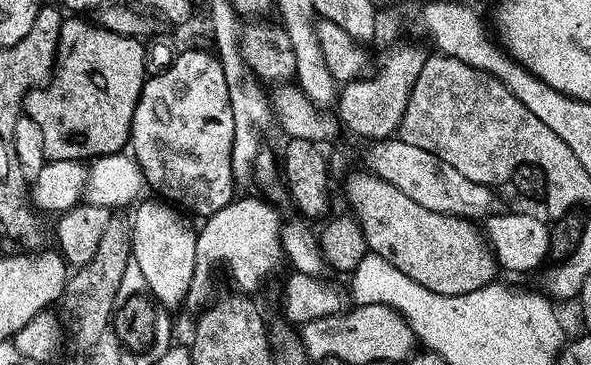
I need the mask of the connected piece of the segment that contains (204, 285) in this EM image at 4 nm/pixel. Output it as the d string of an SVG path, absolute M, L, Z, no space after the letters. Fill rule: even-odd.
M247 196L234 197L233 201L222 210L204 219L200 227L195 246L195 269L188 287L184 302L186 310L200 313L209 303L209 288L213 266L224 264L238 291L253 294L279 266L284 263L280 231L283 223L280 217L268 204L259 199Z

